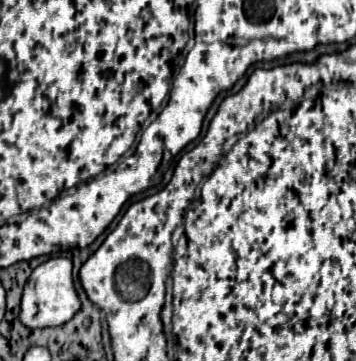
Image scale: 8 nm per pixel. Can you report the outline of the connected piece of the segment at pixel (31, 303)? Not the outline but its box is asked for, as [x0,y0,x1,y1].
[20,257,82,329]

